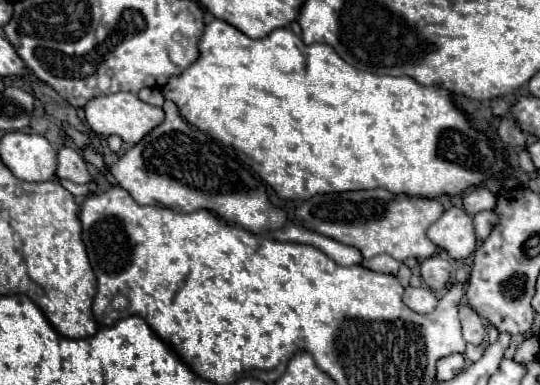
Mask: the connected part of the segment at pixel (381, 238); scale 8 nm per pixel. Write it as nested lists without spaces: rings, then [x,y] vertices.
[[[383,188],[315,196],[295,210],[297,220],[305,220],[309,230],[359,248],[363,258],[389,254],[399,262],[409,256],[429,258],[437,252],[425,232],[441,214],[443,206],[439,200],[395,196]]]

